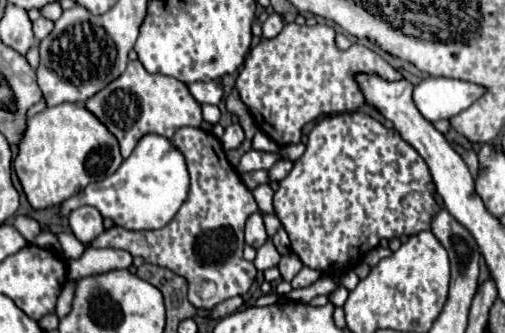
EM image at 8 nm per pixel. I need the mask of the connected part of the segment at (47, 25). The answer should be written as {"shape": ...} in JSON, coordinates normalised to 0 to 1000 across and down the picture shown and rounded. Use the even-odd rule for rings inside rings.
{"shape":[[[81,48],[77,60],[65,66],[65,96],[69,96],[73,120],[85,120],[89,108],[97,108],[101,90],[105,90],[105,66],[97,54],[89,54],[89,48]]]}

